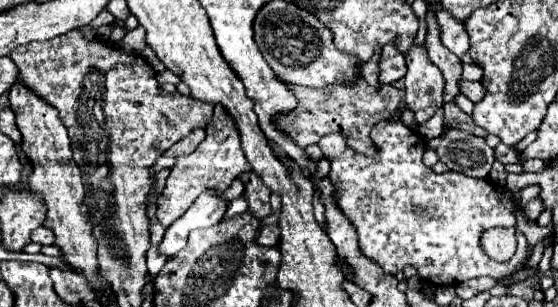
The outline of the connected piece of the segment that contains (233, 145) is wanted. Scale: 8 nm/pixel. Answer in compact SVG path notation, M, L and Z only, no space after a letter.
M221 104L215 106L213 120L209 122L209 128L205 128L205 130L207 130L207 136L197 146L197 150L187 156L177 158L177 164L171 168L165 190L159 196L159 210L157 210L157 216L163 226L171 226L179 216L183 216L201 192L205 192L205 190L223 192L231 186L231 182L241 172L251 170L249 162L243 156L241 144L239 144L239 130L235 126L235 120L225 112L225 108Z

